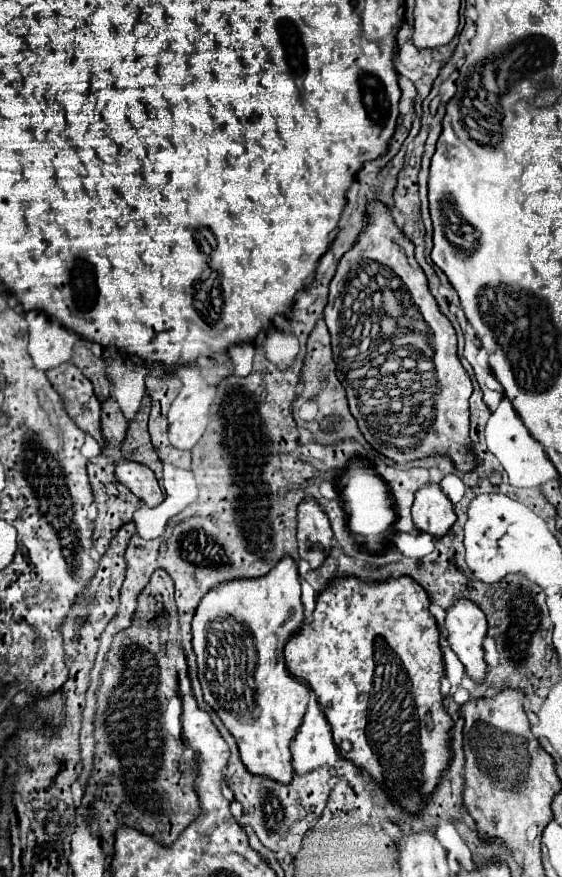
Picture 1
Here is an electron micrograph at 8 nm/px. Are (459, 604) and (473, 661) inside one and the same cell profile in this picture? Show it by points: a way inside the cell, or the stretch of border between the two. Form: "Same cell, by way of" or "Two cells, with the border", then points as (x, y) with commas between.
Same cell, by way of (464, 629), (464, 653)

